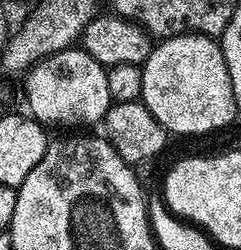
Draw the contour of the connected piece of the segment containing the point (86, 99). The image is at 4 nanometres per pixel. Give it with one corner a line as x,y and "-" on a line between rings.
79,46
37,60
23,80
27,115
39,124
64,128
60,130
80,130
83,124
99,125
114,102
110,98
108,69

